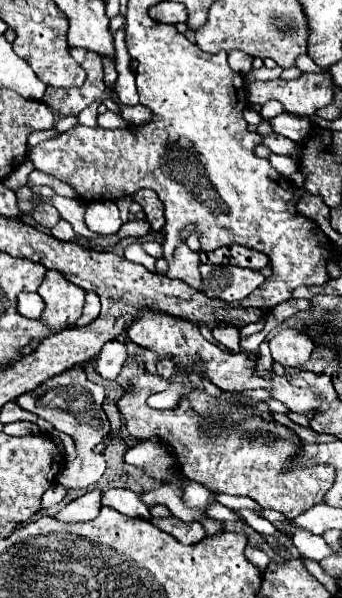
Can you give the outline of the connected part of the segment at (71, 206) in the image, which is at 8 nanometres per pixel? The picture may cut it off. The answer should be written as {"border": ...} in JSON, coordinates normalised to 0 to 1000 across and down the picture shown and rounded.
{"border":[[[94,313],[105,323],[117,323],[123,329],[146,329],[158,336],[158,346],[175,353],[175,360],[211,373],[216,386],[228,396],[251,396],[251,400],[269,400],[269,396],[287,396],[275,386],[257,383],[257,376],[246,373],[246,353],[251,353],[251,339],[234,336],[234,333],[199,333],[199,329],[170,329],[152,323],[146,313]]]}

